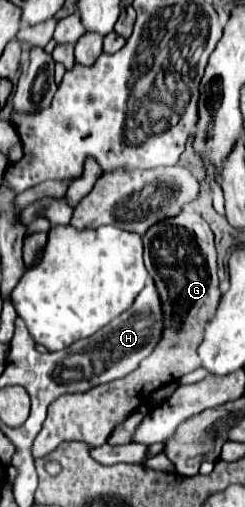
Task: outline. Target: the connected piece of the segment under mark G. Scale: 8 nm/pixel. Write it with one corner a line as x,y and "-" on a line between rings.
183,210
179,216
175,218
167,218
159,224
155,224
145,236
145,266
149,270
149,274
153,276
161,302
163,302
163,312
165,312
165,330
163,330
163,338
157,344
157,348
153,350
151,356
147,356
141,366
127,378
123,380
115,380
111,384
103,384
99,388
91,388
89,392
79,392
79,394
65,394
61,398
57,398
51,406
49,406
49,414
47,414
47,422
43,422
41,432
35,438
33,444
33,458
39,456
47,456
51,454
63,440
75,440
75,442
85,442
89,446
101,446
107,442
109,434
123,424
131,412
135,408
141,406
141,394
149,394
165,384
179,380
183,374
193,372
201,366
197,348
203,342
203,334
205,334
205,326
209,322
209,318
213,318
215,308
219,304
219,278
217,278
217,252
215,252
215,244
213,244
213,232
209,228
209,224
195,212
191,210

